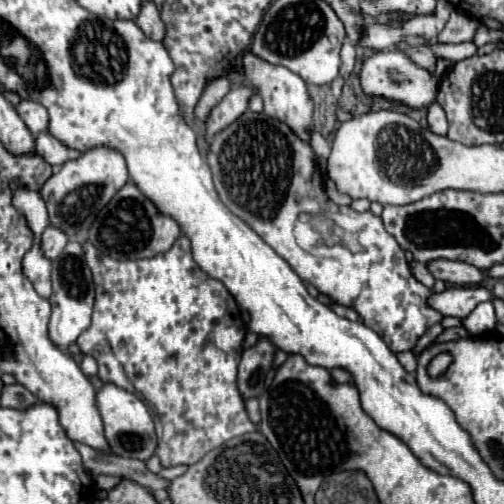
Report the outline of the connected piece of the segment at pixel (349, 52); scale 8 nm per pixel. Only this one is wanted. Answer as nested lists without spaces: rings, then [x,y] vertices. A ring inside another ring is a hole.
[[[344,42],[342,46],[342,66],[340,66],[340,76],[348,78],[354,70],[356,64],[356,48],[352,42]]]

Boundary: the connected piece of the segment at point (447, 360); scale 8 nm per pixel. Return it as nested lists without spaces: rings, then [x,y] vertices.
[[[448,352],[436,354],[436,356],[430,360],[430,364],[428,364],[428,374],[430,374],[430,378],[440,378],[442,374],[446,374],[446,370],[450,368],[450,364],[452,364],[452,356],[450,356]]]

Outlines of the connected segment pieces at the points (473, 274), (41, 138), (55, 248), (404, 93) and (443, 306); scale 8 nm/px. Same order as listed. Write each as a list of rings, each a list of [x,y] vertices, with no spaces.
[[[434,260],[428,264],[428,270],[436,280],[444,280],[452,286],[478,286],[484,280],[484,272],[466,262]]]
[[[40,132],[36,138],[36,152],[52,166],[60,166],[68,160],[76,160],[80,152],[68,150],[60,140],[50,136],[50,132]]]
[[[52,224],[44,230],[42,234],[42,250],[50,260],[56,260],[58,254],[62,252],[62,248],[68,244],[68,236],[66,232],[62,232],[60,228],[54,228]]]
[[[404,50],[374,52],[372,56],[368,56],[360,70],[360,86],[368,96],[378,96],[388,102],[400,102],[416,110],[430,108],[430,104],[434,104],[438,96],[438,78],[430,70],[416,66],[410,54]]]
[[[484,286],[478,288],[448,288],[442,294],[432,294],[428,304],[444,316],[466,318],[476,304],[492,300],[492,292]]]

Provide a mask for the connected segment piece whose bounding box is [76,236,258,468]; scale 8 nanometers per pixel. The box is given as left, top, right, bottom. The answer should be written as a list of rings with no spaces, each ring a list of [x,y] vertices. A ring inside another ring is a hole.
[[[180,236],[174,246],[158,256],[152,258],[140,258],[140,260],[114,260],[102,252],[98,252],[98,248],[94,248],[90,242],[82,245],[84,250],[84,261],[88,264],[88,268],[92,270],[92,278],[96,282],[96,304],[94,304],[94,314],[92,314],[92,326],[82,332],[76,340],[76,344],[80,346],[80,350],[84,354],[90,354],[96,358],[98,362],[98,378],[104,384],[116,384],[122,390],[128,390],[136,396],[140,396],[158,416],[158,450],[156,454],[160,456],[160,462],[164,468],[168,466],[178,466],[178,464],[196,464],[198,460],[202,460],[202,456],[206,456],[206,452],[212,452],[214,448],[222,446],[224,442],[228,442],[234,436],[242,436],[246,432],[256,432],[258,426],[250,422],[246,408],[244,408],[244,400],[238,392],[236,386],[236,374],[238,374],[238,360],[242,356],[242,342],[244,342],[244,334],[246,334],[246,326],[242,322],[240,316],[240,308],[236,304],[236,300],[232,298],[232,294],[226,290],[226,300],[224,300],[224,284],[216,278],[210,278],[192,258],[192,250],[190,250],[190,240],[186,236]]]

